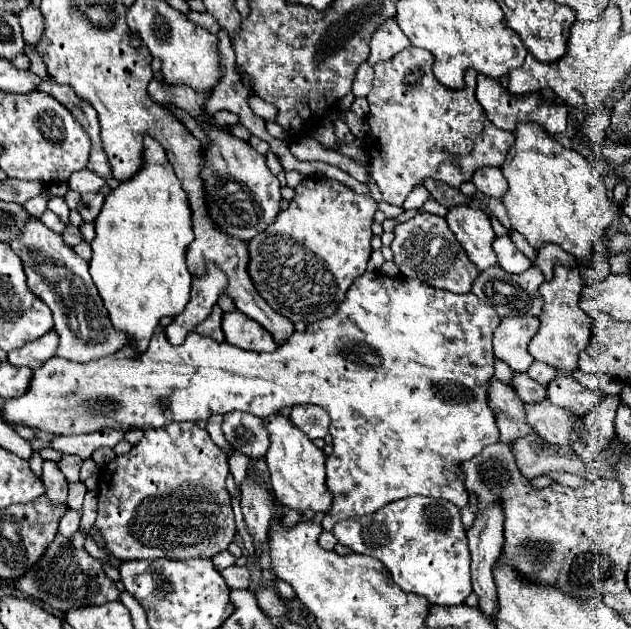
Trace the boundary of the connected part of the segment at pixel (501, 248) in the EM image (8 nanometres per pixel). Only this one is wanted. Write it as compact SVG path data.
M496 236L494 238L494 254L498 258L498 264L502 270L510 274L520 274L532 266L530 258L526 258L508 236Z

